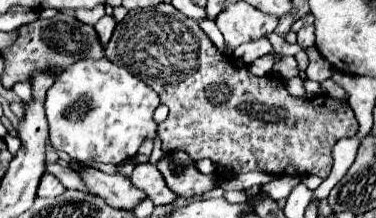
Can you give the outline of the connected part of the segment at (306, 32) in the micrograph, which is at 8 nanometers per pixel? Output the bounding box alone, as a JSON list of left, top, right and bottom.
[298,25,314,49]

